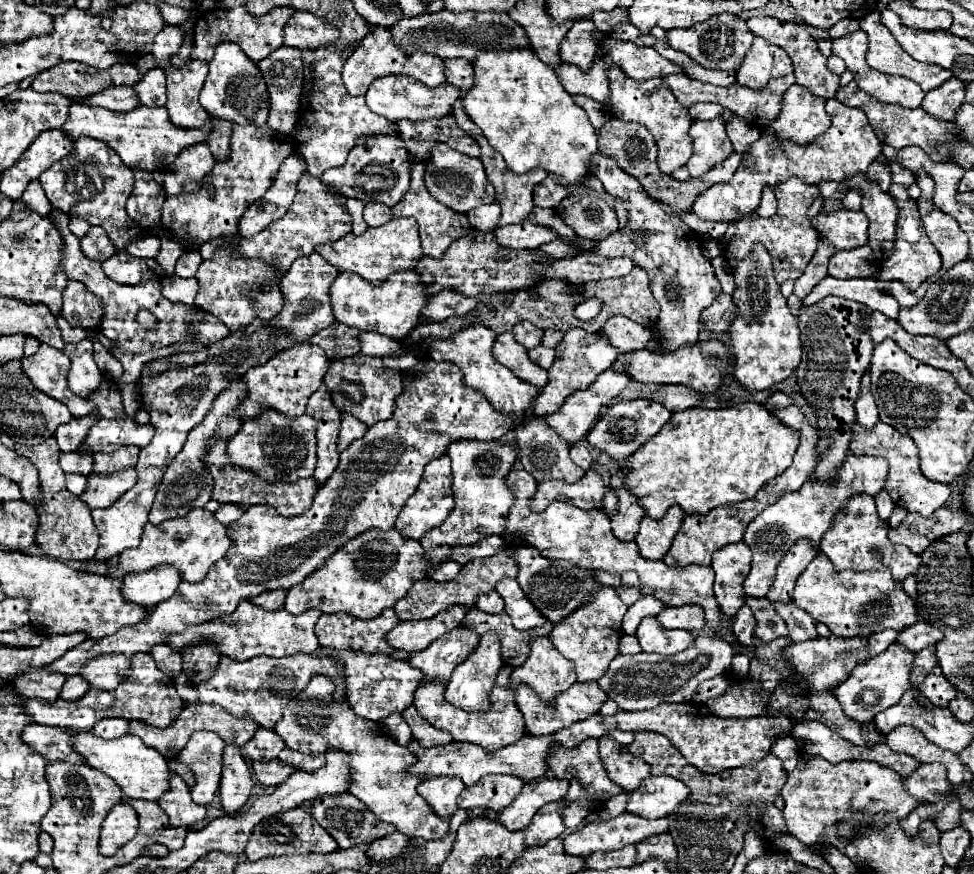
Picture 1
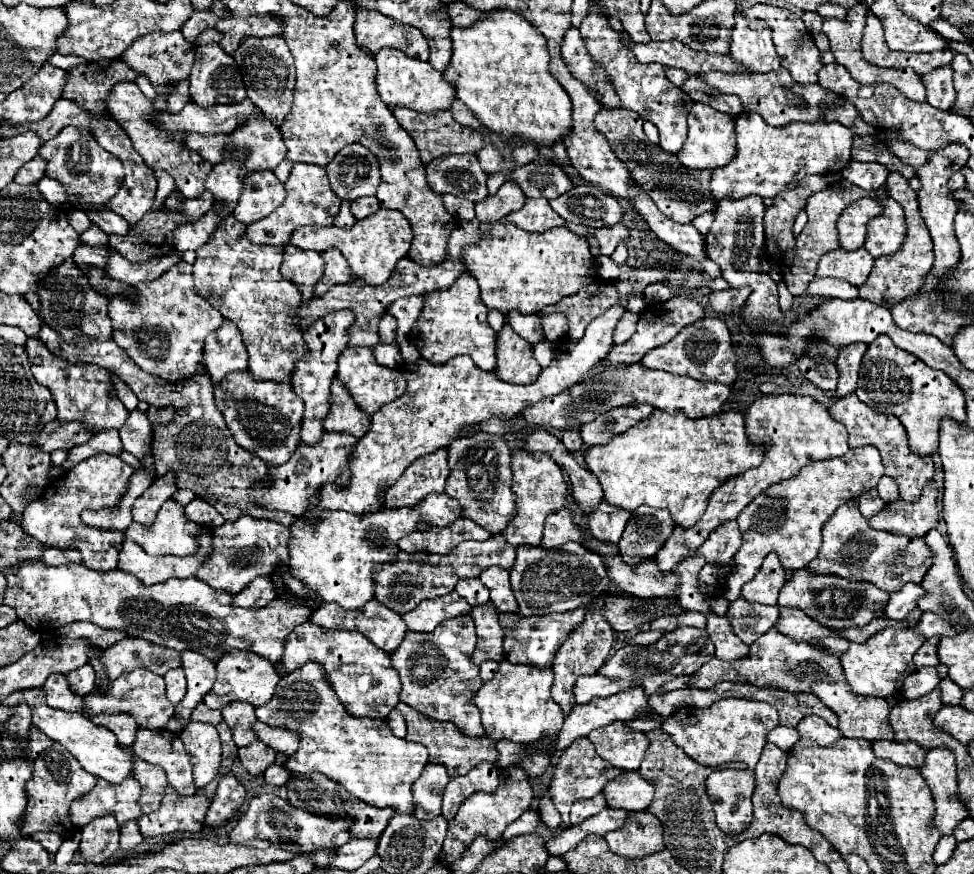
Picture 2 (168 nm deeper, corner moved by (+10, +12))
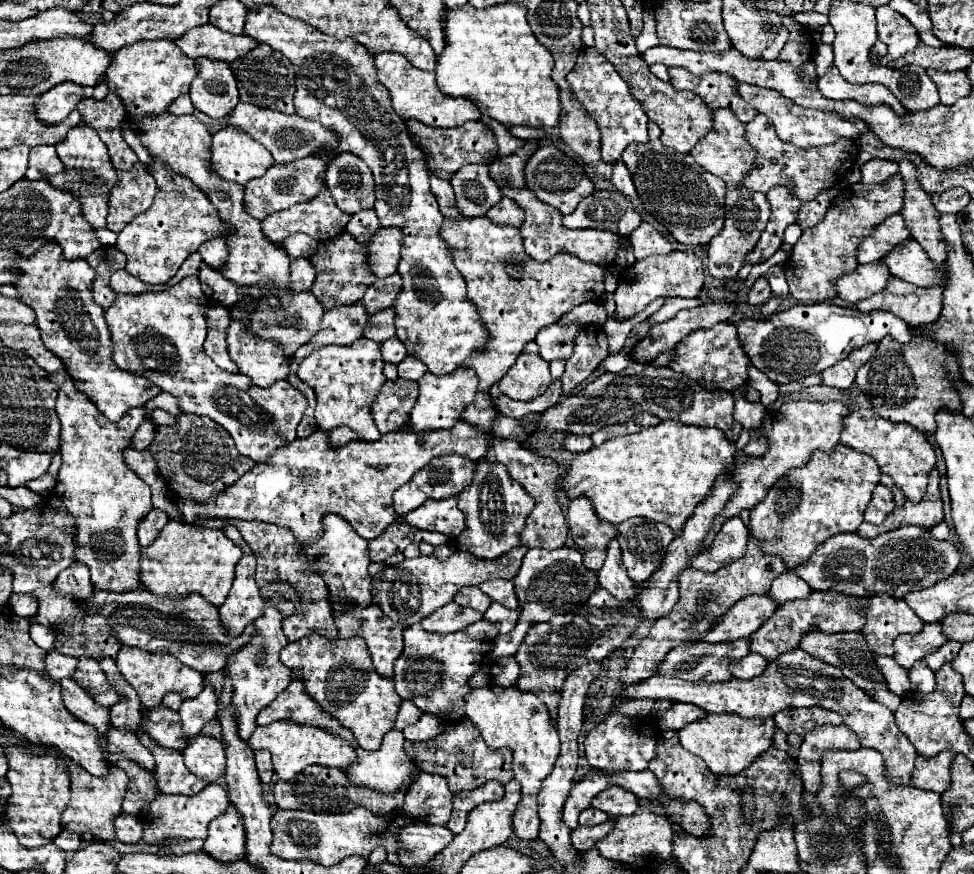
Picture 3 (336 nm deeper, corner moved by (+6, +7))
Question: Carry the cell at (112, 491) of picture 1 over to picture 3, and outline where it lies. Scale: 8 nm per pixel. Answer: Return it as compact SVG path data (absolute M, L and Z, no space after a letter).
M49 375L49 381L59 385L57 395L57 415L61 419L61 469L55 489L49 495L49 505L67 509L75 517L77 523L77 561L87 565L91 571L91 583L95 591L133 591L139 589L139 541L137 541L137 525L141 519L153 509L151 505L151 489L123 463L123 451L131 445L131 435L139 429L139 423L145 419L143 409L129 411L121 421L111 423L99 415L99 409L75 389L75 383L65 375Z

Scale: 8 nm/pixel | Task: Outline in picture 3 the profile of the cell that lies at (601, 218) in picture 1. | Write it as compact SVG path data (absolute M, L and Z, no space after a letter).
M595 191L571 215L563 217L563 225L569 229L605 229L627 237L641 225L641 215L631 199L619 191Z

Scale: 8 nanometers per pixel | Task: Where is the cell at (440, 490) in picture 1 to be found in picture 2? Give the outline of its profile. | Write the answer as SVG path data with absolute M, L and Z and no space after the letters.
M445 448L435 450L427 456L421 456L387 490L385 506L387 508L417 506L427 494L443 492L447 476L449 476L449 466L447 466Z

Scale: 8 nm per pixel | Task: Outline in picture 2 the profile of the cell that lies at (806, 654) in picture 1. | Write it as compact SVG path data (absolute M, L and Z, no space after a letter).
M907 584L901 590L893 592L889 596L889 604L885 608L885 616L891 620L903 620L907 618L907 612L911 612L917 604L917 598L923 596L923 590L919 584Z

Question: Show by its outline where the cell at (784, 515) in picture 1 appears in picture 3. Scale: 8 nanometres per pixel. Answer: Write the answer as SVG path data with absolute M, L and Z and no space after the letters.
M843 443L831 455L815 451L803 467L787 471L783 479L773 483L769 495L751 509L749 529L761 541L765 553L779 555L789 569L795 569L811 557L817 545L837 533L853 533L863 523L863 513L879 477L875 459L843 447Z

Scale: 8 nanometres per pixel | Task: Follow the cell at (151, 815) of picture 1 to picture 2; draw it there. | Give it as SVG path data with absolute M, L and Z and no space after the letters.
M99 778L87 796L71 804L71 820L77 828L103 814L115 814L119 824L137 820L143 814L139 810L139 782L127 778L121 784L111 784Z

